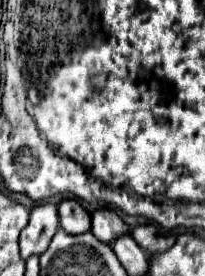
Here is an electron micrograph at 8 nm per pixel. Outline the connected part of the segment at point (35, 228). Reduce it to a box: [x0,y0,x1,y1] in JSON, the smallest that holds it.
[19,204,59,260]

